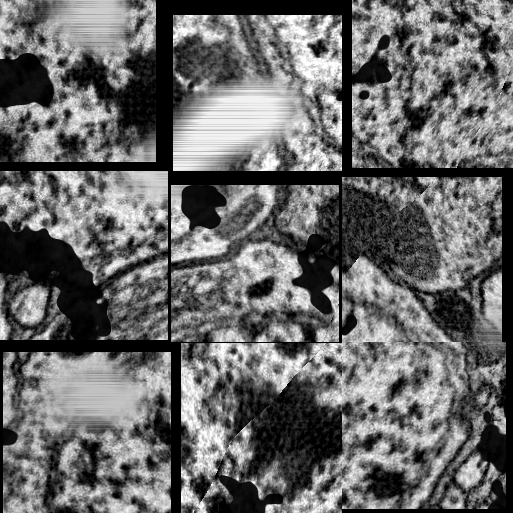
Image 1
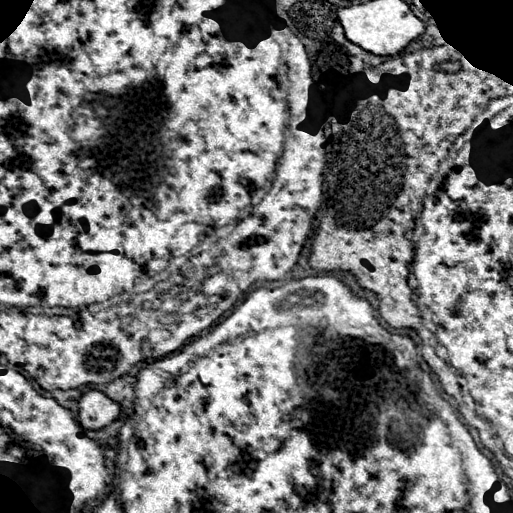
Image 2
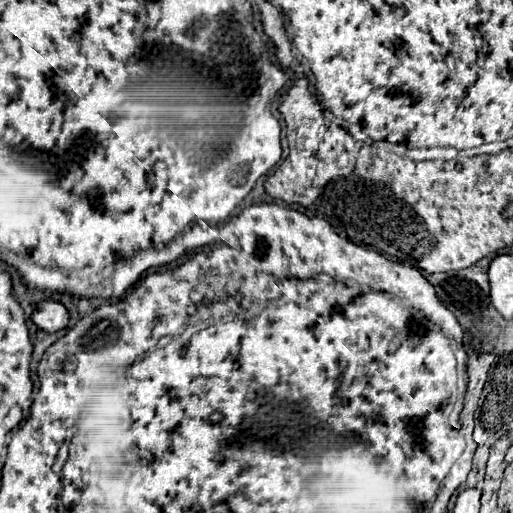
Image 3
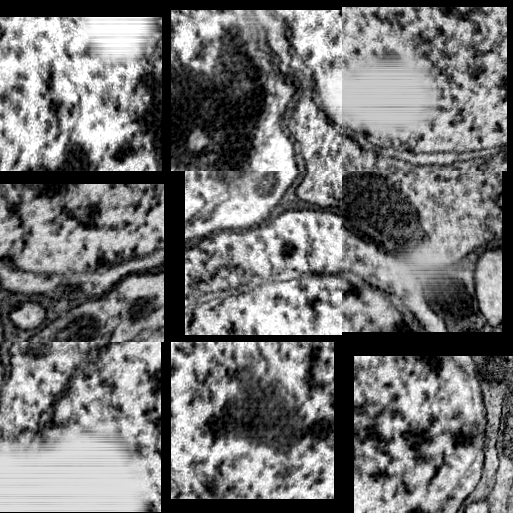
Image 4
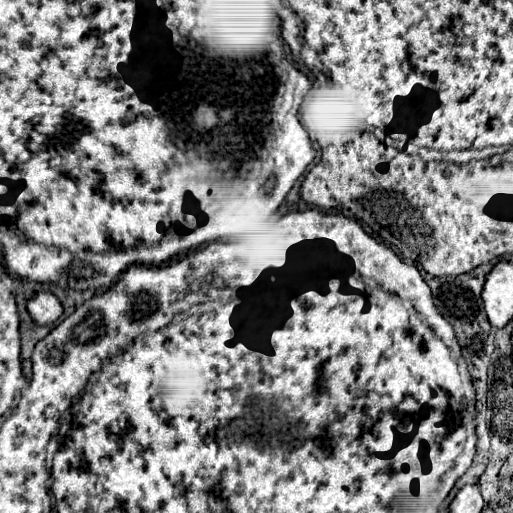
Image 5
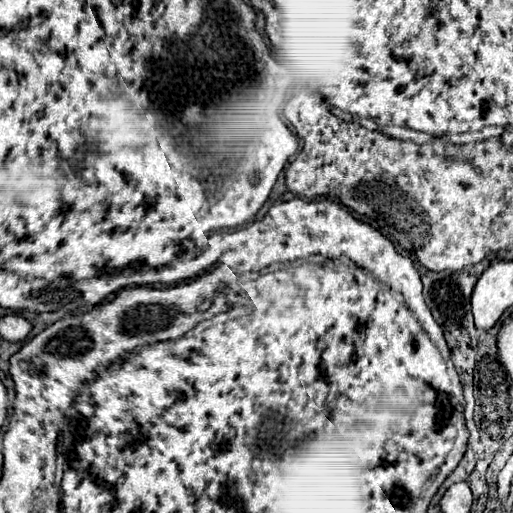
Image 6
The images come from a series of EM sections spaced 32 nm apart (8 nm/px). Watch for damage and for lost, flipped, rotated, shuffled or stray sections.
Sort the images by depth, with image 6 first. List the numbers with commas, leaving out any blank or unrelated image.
6, 5, 4, 3, 2, 1

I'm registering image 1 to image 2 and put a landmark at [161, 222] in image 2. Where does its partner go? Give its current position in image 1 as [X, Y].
[238, 359]

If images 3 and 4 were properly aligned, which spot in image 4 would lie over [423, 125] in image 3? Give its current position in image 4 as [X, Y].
[422, 134]

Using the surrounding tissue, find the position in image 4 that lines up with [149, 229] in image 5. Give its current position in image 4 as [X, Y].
[141, 245]

